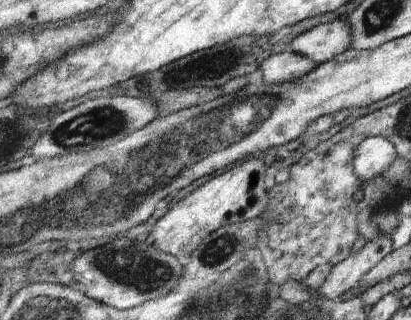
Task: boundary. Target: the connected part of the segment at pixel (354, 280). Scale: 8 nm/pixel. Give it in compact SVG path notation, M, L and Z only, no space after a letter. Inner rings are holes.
M379 229L377 237L367 241L361 251L333 266L330 277L318 289L318 293L325 299L337 300L360 283L361 277L379 265L393 250L392 237Z

